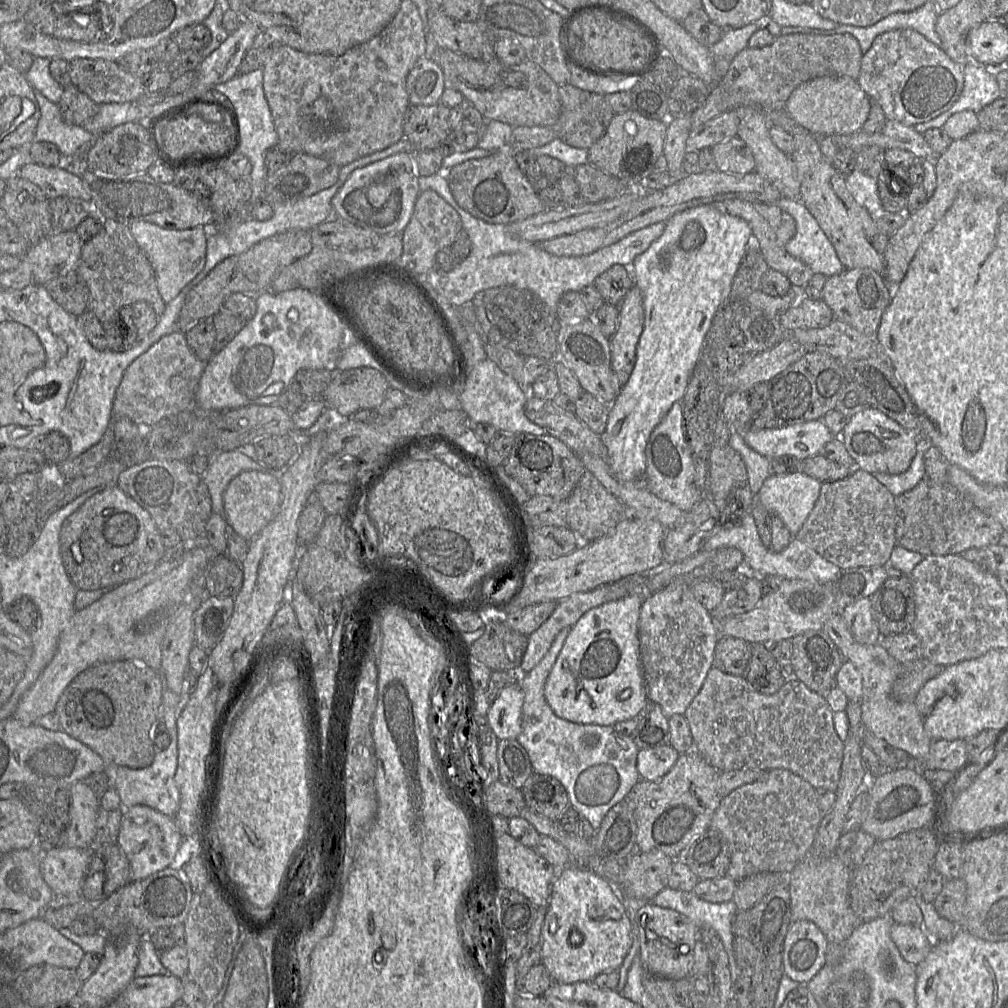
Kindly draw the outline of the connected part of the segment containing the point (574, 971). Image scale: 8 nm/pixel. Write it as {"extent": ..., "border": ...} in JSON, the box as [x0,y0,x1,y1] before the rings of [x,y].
{"extent":[541,866,632,982],"border":[[[567,866],[557,872],[541,928],[541,963],[553,982],[591,982],[604,972],[618,971],[632,946],[632,928],[618,890],[606,879],[583,867]]]}

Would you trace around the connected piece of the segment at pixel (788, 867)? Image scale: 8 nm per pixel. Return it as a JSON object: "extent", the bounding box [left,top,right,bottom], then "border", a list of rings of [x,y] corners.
{"extent":[710,769,822,882],"border":[[[772,769],[760,779],[745,784],[722,798],[710,828],[719,830],[727,839],[731,861],[726,876],[735,882],[761,872],[790,873],[811,853],[822,816],[816,789],[805,779],[786,769]]]}

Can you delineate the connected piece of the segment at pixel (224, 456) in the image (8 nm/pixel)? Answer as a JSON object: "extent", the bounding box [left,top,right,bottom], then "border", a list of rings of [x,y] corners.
{"extent":[199,450,272,515],"border":[[[241,450],[222,451],[216,457],[214,457],[213,454],[209,456],[209,465],[206,471],[199,476],[208,487],[212,501],[212,511],[214,513],[224,515],[223,494],[227,486],[229,485],[231,480],[233,480],[240,473],[249,470],[272,471]]]}

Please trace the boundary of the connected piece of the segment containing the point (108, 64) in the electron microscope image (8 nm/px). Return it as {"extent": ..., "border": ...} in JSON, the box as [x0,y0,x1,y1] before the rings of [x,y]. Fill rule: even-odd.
{"extent":[68,58,145,104],"border":[[[75,58],[68,61],[68,74],[71,83],[97,104],[132,102],[145,93],[141,77],[123,70],[116,61]]]}

